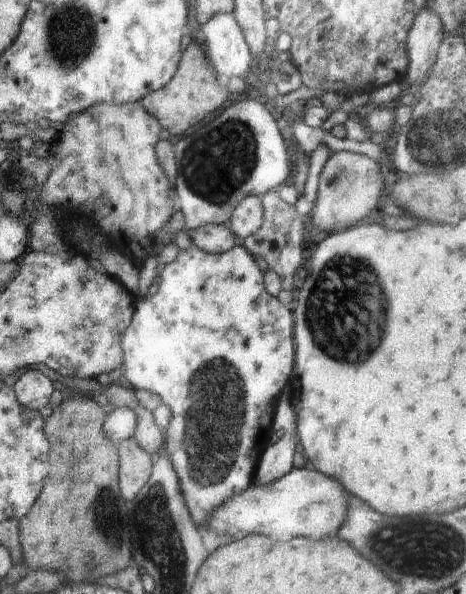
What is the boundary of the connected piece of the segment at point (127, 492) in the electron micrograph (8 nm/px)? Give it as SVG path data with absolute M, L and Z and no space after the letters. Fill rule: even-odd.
M134 436L121 442L117 450L119 450L121 496L125 500L131 500L151 476L151 455L137 444Z

